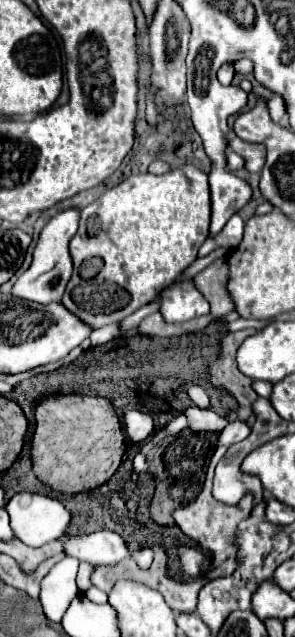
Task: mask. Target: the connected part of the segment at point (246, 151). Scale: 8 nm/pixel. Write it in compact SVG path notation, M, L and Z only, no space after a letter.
M230 134L228 150L238 152L244 158L244 168L248 172L260 172L266 162L266 146L264 144L246 144L238 136Z

